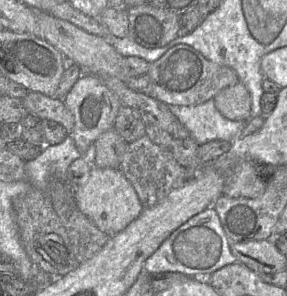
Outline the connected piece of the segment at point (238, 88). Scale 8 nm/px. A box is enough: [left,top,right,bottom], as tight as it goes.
[213,82,251,122]

